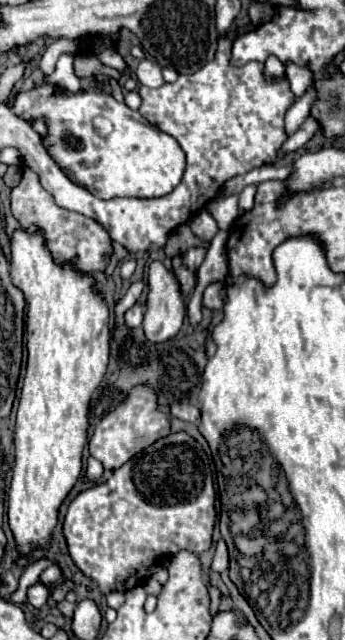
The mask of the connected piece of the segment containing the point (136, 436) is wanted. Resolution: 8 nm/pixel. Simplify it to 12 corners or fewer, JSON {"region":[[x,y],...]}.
{"region":[[137,385],[101,419],[89,455],[107,471],[167,437],[157,393]]}

